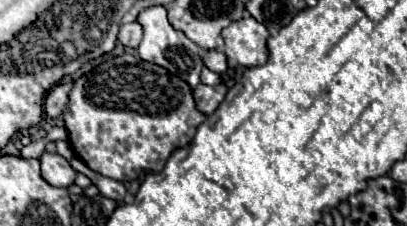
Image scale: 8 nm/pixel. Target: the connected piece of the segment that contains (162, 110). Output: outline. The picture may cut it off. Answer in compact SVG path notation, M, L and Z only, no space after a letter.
M125 52L73 82L63 120L73 152L91 170L119 182L131 182L141 172L161 172L167 158L193 140L205 114L195 108L187 82Z

